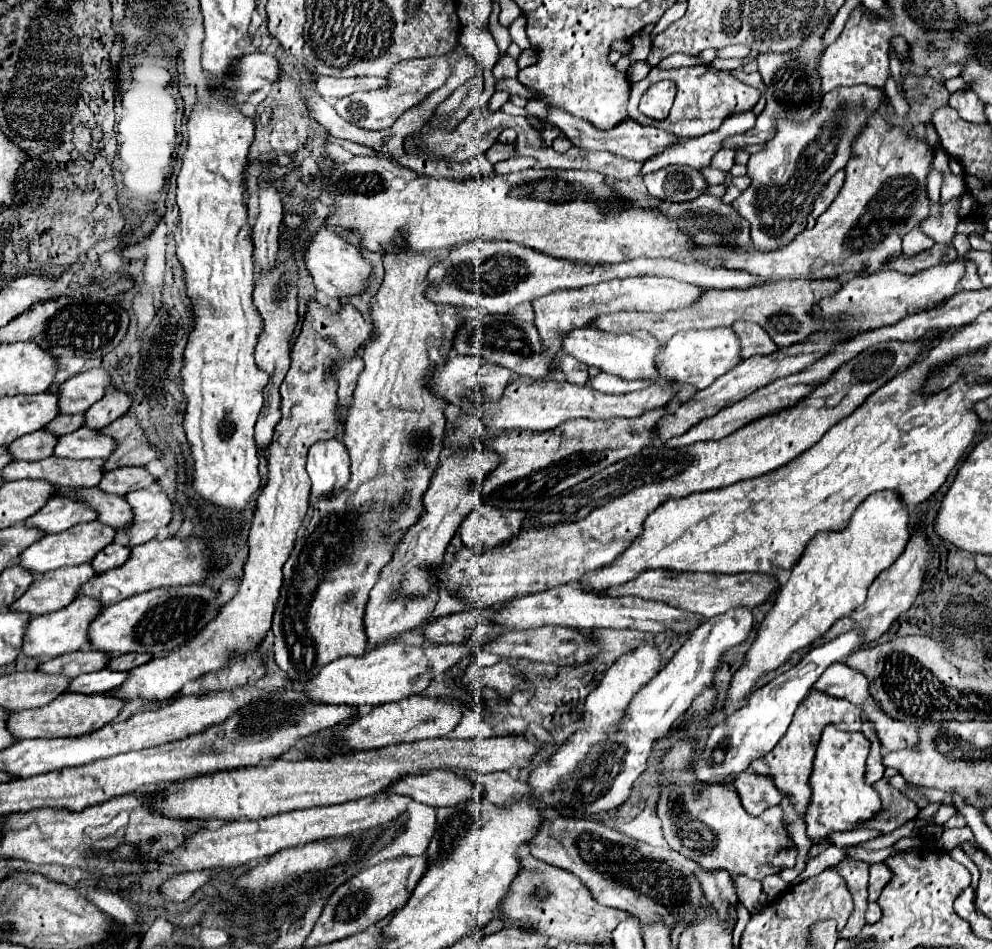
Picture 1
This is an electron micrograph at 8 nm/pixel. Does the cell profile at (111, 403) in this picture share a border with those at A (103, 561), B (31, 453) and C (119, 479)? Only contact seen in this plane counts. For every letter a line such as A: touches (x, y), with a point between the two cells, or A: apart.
A: apart
B: apart
C: apart

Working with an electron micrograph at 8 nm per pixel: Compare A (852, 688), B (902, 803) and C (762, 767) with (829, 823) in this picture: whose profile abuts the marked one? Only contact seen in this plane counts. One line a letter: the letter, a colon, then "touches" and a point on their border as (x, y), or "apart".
A: apart
B: touches (878, 810)
C: touches (814, 756)

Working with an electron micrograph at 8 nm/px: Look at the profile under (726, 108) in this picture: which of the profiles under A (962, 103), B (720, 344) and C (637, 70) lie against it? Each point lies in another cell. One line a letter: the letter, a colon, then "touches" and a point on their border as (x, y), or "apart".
A: apart
B: apart
C: touches (642, 78)

